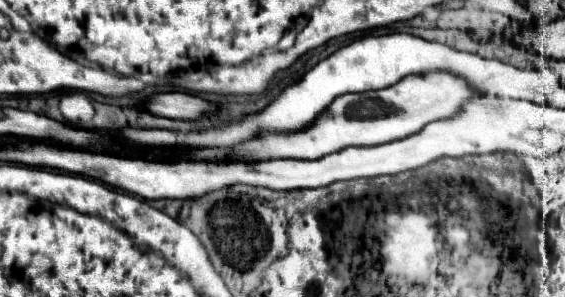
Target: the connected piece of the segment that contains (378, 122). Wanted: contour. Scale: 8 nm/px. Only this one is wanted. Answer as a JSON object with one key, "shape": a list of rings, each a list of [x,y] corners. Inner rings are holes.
{"shape":[[[425,72],[425,76],[409,76],[385,90],[339,96],[307,130],[291,134],[261,134],[259,138],[233,148],[201,148],[195,152],[187,152],[187,156],[213,160],[225,158],[229,154],[245,162],[273,158],[317,160],[321,156],[327,156],[329,152],[339,152],[347,146],[377,146],[387,144],[389,140],[401,140],[405,136],[411,136],[433,120],[447,120],[449,116],[455,116],[465,100],[471,100],[473,96],[481,94],[473,90],[473,86],[461,76],[453,76],[453,72]]]}

